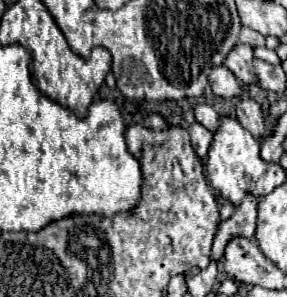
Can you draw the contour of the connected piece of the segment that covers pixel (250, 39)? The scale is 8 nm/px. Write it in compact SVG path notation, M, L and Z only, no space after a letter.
M242 27L242 33L240 33L240 43L246 43L246 45L252 45L252 47L262 47L264 45L264 37L254 31L254 29L248 29L248 27Z

